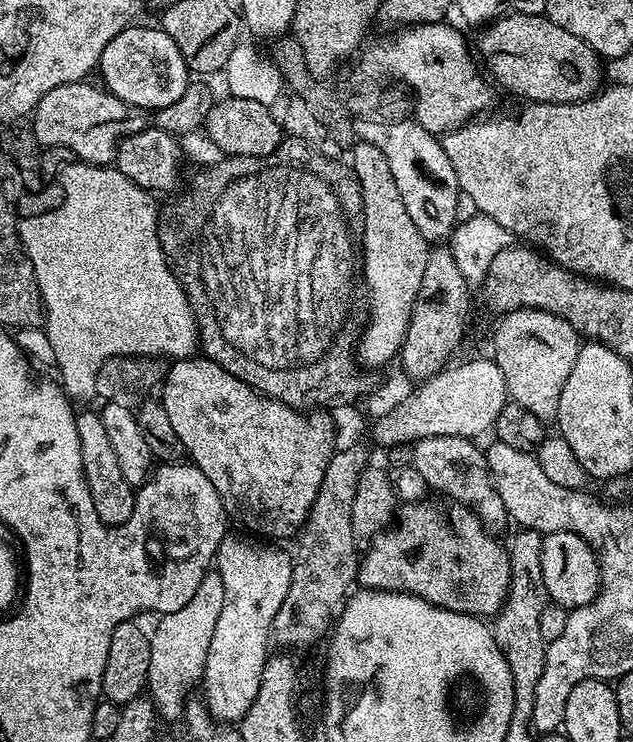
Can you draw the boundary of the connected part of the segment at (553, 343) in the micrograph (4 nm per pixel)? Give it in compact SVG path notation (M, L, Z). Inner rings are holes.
M519 308L503 313L492 336L491 355L506 382L511 403L526 406L534 418L545 422L555 421L558 414L558 398L570 370L582 347L580 333L560 316L537 308Z

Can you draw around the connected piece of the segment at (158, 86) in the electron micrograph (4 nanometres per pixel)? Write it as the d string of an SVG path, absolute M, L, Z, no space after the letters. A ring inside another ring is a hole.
M136 27L124 28L122 34L113 38L110 46L102 50L98 73L100 72L101 78L104 79L103 87L122 102L135 108L171 108L174 102L182 98L189 86L189 66L182 56L182 50L178 50L174 38L170 38L170 34L166 34L163 28Z

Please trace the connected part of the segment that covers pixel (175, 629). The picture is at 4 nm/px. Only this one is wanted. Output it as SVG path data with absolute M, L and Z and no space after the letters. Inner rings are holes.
M209 570L202 578L202 586L198 586L194 598L190 598L190 602L186 602L182 610L163 613L157 619L160 621L157 622L156 629L151 629L150 674L146 692L161 721L179 721L193 695L192 687L195 684L197 687L203 681L210 640L222 611L222 602L222 578L216 570Z

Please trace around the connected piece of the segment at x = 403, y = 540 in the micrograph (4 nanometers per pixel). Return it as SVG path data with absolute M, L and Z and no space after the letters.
M408 502L399 509L394 523L373 536L363 553L358 584L364 590L408 592L420 596L439 608L454 610L477 618L492 618L508 598L510 586L510 558L507 547L495 540L493 533L468 508L452 506L448 516L436 504Z

